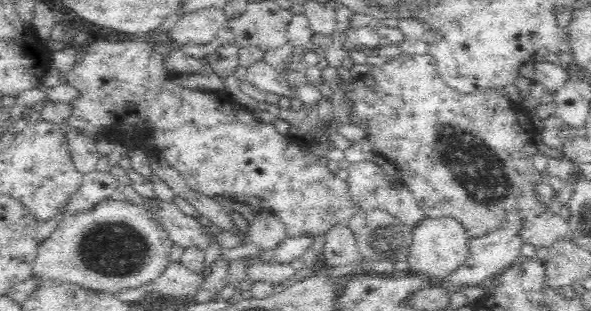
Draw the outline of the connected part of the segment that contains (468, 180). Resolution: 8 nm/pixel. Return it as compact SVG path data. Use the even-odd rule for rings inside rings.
M401 53L383 66L369 66L366 75L352 77L351 82L339 80L350 122L363 128L376 156L385 156L387 161L399 165L403 186L429 217L456 218L473 237L480 237L503 224L505 208L516 206L524 216L525 243L549 248L570 233L567 220L549 211L536 197L533 189L541 183L540 174L531 155L521 151L529 142L527 126L519 122L521 115L517 116L511 108L512 101L501 90L485 89L465 94L449 87L437 73L437 65L428 53L413 56Z

